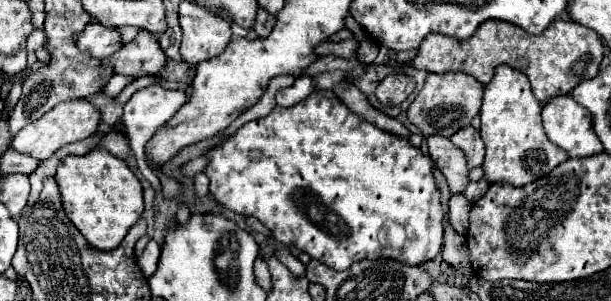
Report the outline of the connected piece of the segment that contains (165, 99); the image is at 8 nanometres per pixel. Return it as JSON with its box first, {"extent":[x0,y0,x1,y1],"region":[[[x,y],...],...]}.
{"extent":[122,85,186,193],"region":[[[152,85],[152,87],[146,87],[146,89],[140,89],[132,95],[132,99],[124,105],[124,115],[122,115],[122,125],[124,125],[124,131],[126,131],[126,137],[130,141],[130,147],[138,159],[138,167],[142,171],[142,175],[150,181],[152,189],[158,193],[160,191],[160,181],[158,177],[150,171],[150,167],[146,165],[146,157],[144,157],[144,147],[146,143],[150,141],[150,137],[154,137],[154,133],[166,125],[166,121],[170,121],[176,111],[186,103],[186,93],[184,91],[170,91],[170,89],[162,89],[158,85]]]}

